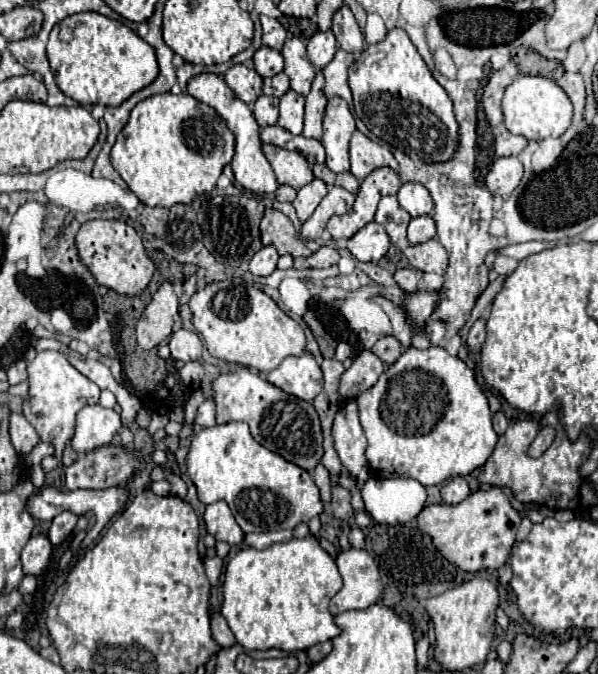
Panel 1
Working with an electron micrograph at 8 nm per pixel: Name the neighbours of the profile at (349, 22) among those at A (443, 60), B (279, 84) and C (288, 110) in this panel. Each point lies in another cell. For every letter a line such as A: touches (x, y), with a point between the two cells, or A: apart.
A: apart
B: apart
C: apart

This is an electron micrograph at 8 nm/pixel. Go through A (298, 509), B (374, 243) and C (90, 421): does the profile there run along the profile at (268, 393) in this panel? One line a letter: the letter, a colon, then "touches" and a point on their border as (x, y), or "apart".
A: touches (265, 446)
B: apart
C: apart

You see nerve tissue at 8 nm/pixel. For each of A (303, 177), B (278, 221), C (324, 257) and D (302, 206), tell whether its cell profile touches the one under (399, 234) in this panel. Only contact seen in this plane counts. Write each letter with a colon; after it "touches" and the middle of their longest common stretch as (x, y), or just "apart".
A: apart
B: apart
C: apart
D: apart

